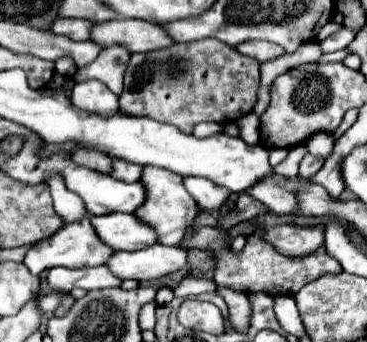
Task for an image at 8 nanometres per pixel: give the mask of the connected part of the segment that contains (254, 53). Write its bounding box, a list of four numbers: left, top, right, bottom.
[235,40,285,62]

